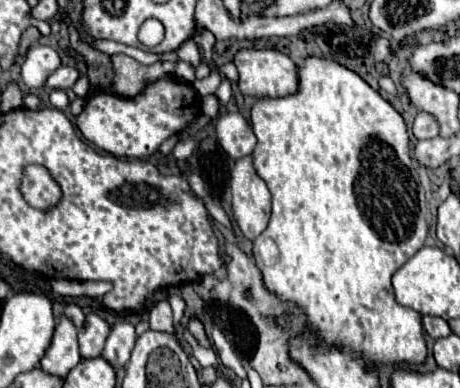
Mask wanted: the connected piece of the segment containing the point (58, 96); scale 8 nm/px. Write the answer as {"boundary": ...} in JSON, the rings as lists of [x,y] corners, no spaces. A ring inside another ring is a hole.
{"boundary":[[[55,89],[51,92],[49,101],[52,107],[64,110],[69,105],[69,98],[63,90]]]}

